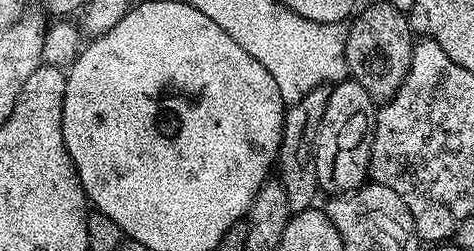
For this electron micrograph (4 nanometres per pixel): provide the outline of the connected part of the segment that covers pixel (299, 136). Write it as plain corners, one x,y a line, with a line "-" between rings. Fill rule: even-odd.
330,85
313,88
313,92
305,96
305,100
290,103
283,115
283,135
277,159
277,180
285,188
285,200
291,214
312,209
316,205
315,194
320,193
315,167
315,129
321,124
321,116
325,112
325,104
329,104
330,95

